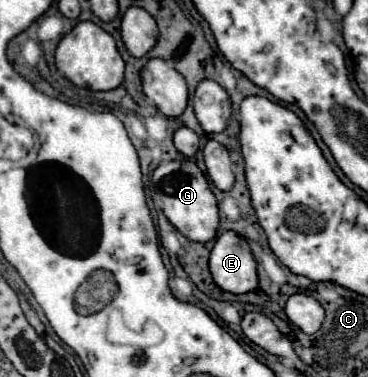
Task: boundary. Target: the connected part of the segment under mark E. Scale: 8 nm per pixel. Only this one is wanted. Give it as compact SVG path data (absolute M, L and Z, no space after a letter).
M222 232L210 252L210 274L230 294L246 294L258 286L256 262L248 242L236 232Z

